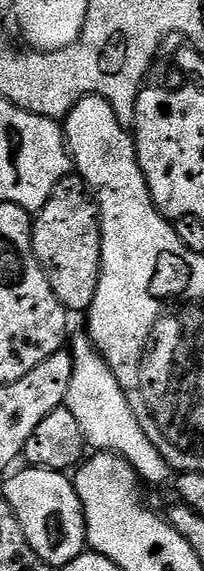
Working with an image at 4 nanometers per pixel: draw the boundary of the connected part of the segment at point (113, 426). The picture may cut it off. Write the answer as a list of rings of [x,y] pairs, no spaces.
[[[80,330],[75,336],[76,333],[70,340],[74,374],[70,374],[70,390],[64,404],[70,414],[74,414],[78,426],[82,426],[85,445],[96,452],[112,452],[120,456],[142,477],[145,485],[164,484],[168,479],[169,483],[173,479],[174,470],[166,458],[158,454],[158,446],[146,438],[146,430],[142,430],[138,418],[134,418],[134,410],[130,410],[130,402],[126,402],[122,386],[118,378],[114,378],[114,370],[110,370],[87,331]]]

